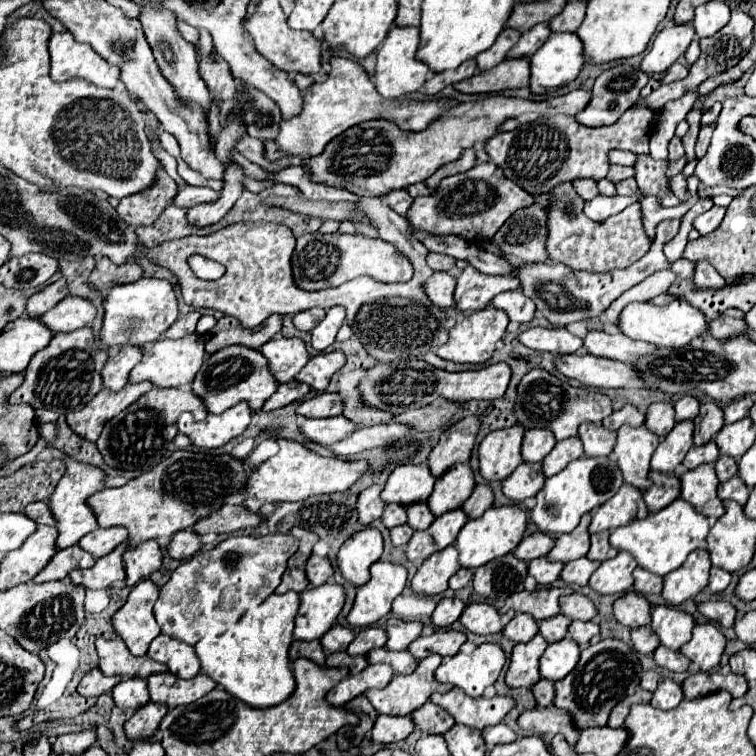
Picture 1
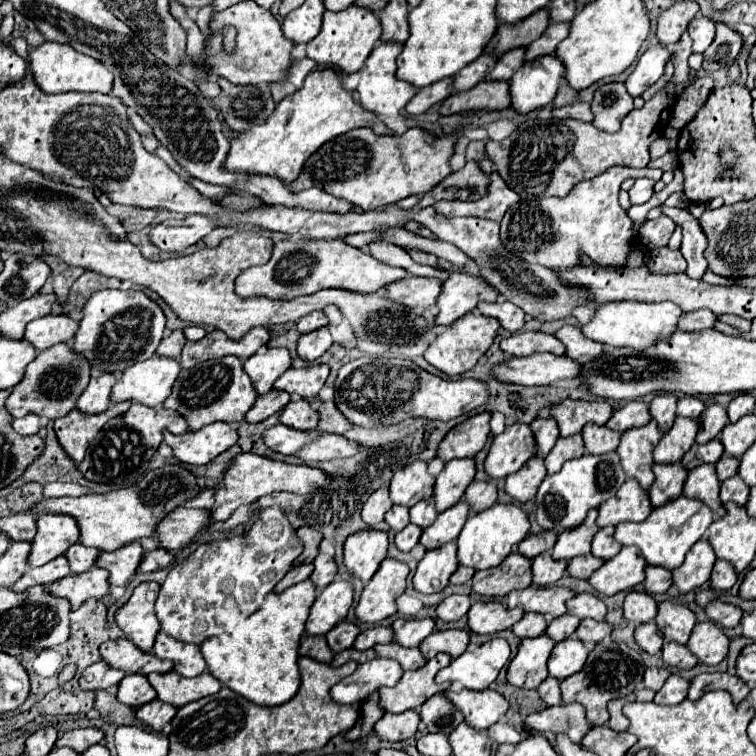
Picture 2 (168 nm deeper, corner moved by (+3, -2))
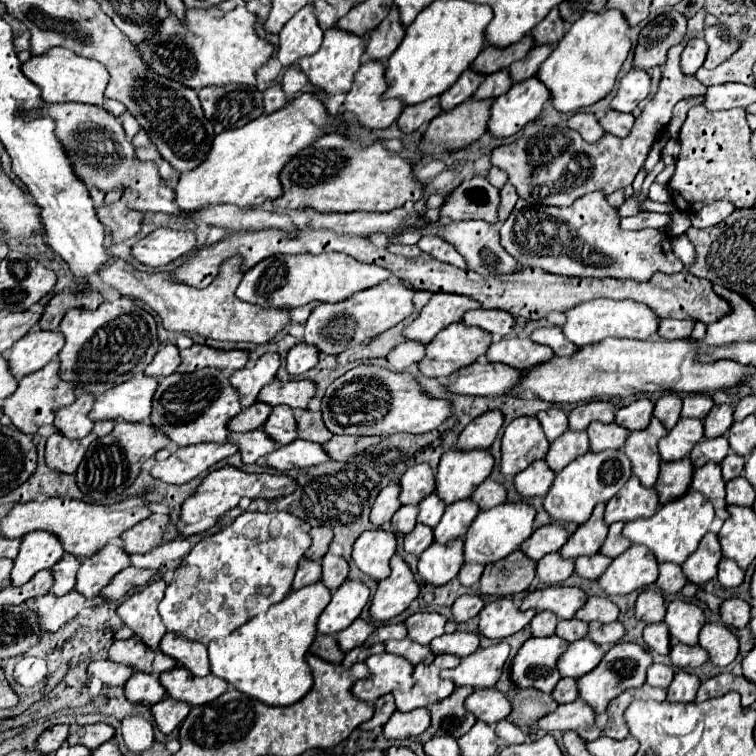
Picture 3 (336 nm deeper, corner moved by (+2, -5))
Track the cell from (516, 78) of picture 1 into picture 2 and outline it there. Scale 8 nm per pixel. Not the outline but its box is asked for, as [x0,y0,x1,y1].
[441,81,509,115]

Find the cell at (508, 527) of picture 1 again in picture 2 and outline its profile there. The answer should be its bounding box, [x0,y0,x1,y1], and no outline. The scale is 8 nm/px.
[457,503,531,569]

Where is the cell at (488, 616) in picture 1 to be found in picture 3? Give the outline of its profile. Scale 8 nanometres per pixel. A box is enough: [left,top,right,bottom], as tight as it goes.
[478,598,536,638]

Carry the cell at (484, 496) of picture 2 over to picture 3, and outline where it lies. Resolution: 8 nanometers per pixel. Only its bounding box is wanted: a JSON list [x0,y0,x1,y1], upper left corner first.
[470,478,506,510]

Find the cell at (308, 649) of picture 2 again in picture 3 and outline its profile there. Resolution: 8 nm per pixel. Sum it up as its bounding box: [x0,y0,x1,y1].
[310,634,344,664]

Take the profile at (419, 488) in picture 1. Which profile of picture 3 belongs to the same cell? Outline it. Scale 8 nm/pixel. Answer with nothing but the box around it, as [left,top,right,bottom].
[400,464,436,504]

